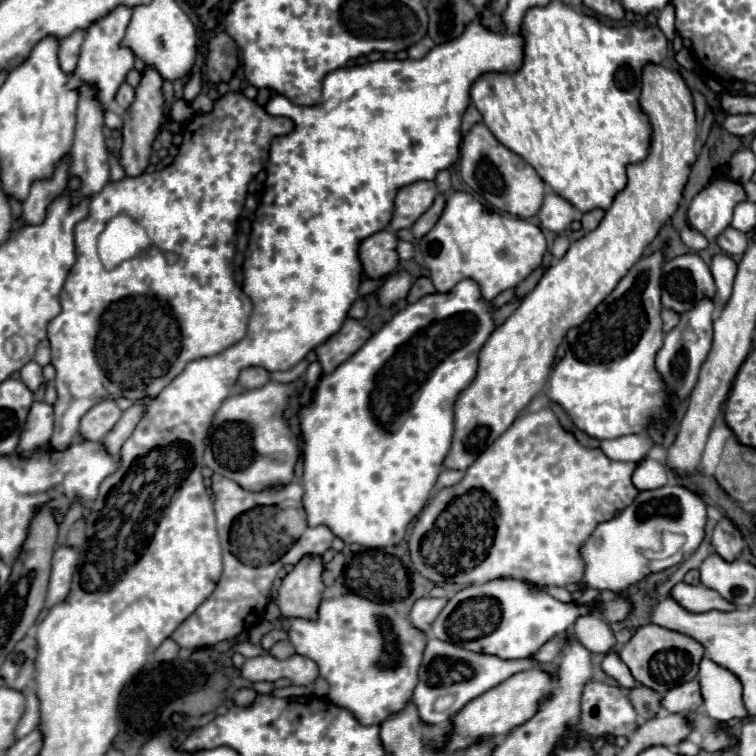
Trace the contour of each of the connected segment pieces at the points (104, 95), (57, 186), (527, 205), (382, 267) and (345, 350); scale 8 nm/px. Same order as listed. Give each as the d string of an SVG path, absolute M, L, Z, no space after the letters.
M116 6L112 12L108 12L106 16L102 16L100 20L96 20L94 24L88 26L86 36L84 36L84 44L82 44L82 50L80 50L78 66L76 66L76 70L74 70L74 74L68 82L68 88L80 88L80 82L94 84L98 88L98 98L100 98L104 110L114 100L114 94L116 94L118 86L124 82L126 74L134 68L132 50L122 46L130 16L132 16L130 6Z
M70 154L64 156L50 178L36 180L30 186L28 198L22 202L22 218L26 224L40 224L46 214L46 206L64 190L68 182L68 168L70 168Z
M484 122L474 124L472 130L462 140L460 174L462 180L476 194L480 194L492 210L508 212L518 218L532 218L538 214L540 202L544 200L544 180L536 174L536 170L528 162L524 162L504 144L500 144Z
M382 230L368 236L360 244L360 260L368 278L384 278L398 266L398 252L396 252L396 234Z
M346 318L340 332L334 334L326 344L316 348L316 356L320 352L320 364L324 374L332 372L338 364L342 364L352 354L356 354L356 350L360 350L360 346L370 338L370 334L372 332L364 328L358 320Z

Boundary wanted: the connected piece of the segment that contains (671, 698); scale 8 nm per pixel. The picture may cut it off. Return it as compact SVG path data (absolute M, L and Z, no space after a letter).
M698 680L684 682L684 684L668 690L668 694L662 698L662 706L668 712L676 712L676 714L696 712L696 710L702 708L702 704L704 704L704 700L700 698L700 684L698 684Z

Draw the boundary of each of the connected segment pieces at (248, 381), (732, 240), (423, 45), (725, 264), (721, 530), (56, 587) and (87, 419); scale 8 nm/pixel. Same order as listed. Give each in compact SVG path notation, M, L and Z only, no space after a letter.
M250 366L250 368L244 368L244 370L240 372L238 386L246 388L246 390L248 390L248 388L260 388L260 386L264 386L268 380L270 380L270 372L268 372L268 370Z
M726 228L726 230L718 236L718 246L720 246L726 254L730 254L730 256L734 256L734 254L744 254L746 244L748 244L748 236L746 236L744 232L740 232L740 230L734 230L734 228Z
M426 36L424 40L416 42L416 46L410 46L410 48L408 48L408 56L410 56L410 58L422 58L432 46L434 46L434 42Z
M716 254L712 258L712 276L716 286L716 300L721 305L726 304L732 292L732 282L736 274L736 262L726 254Z
M722 518L714 528L712 546L716 554L720 554L726 562L734 562L744 548L744 540L732 522L728 518Z
M64 544L54 552L52 560L52 574L50 574L50 586L46 596L46 606L54 606L56 602L62 602L70 590L72 574L78 564L78 550Z
M102 400L84 414L84 418L80 420L80 432L88 440L102 440L120 416L122 410L116 406L114 400Z

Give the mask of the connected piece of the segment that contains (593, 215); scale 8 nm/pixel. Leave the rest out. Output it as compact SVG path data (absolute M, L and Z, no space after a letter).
M594 208L594 210L586 212L586 214L582 214L582 228L584 228L584 232L594 230L600 224L602 216L604 216L604 210L602 208Z

